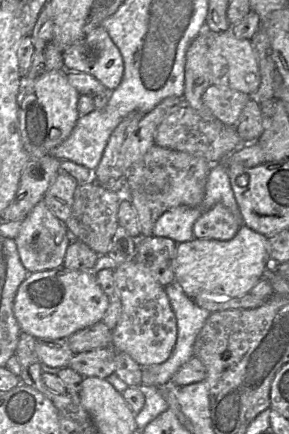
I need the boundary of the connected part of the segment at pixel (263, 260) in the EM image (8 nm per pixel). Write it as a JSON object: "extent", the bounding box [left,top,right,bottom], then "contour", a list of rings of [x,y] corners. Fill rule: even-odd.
{"extent":[174,224,271,299],"contour":[[[242,224],[234,238],[228,241],[194,238],[178,243],[174,259],[175,283],[192,299],[199,294],[227,298],[248,294],[271,265],[267,242],[268,237]]]}

